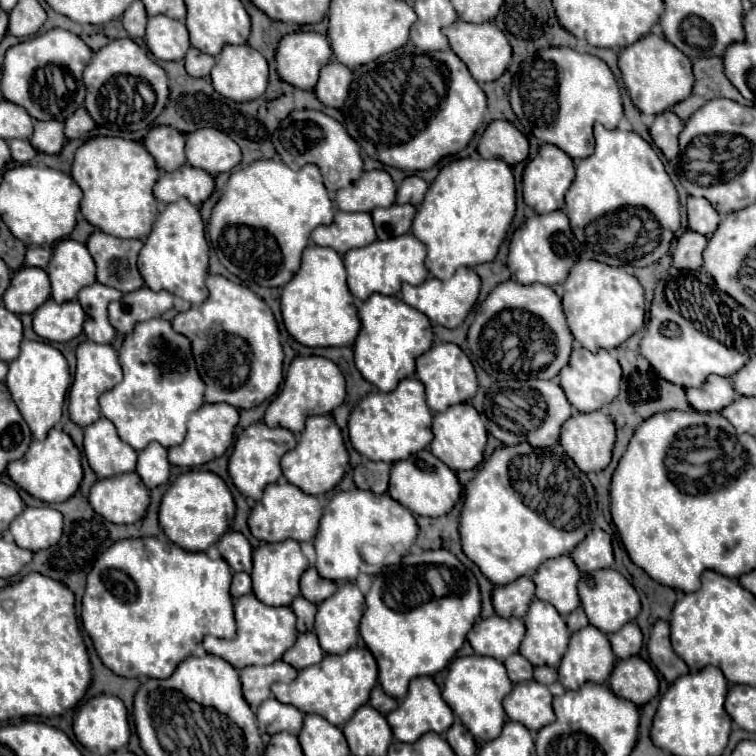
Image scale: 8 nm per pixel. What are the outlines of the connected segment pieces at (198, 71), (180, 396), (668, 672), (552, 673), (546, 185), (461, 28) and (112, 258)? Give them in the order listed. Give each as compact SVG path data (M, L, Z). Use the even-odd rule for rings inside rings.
M191 48L185 56L187 74L191 74L193 78L207 78L211 74L211 66L215 66L215 58L209 54L203 54L201 50Z
M163 318L137 322L135 330L123 336L123 344L119 348L119 364L123 368L123 380L99 398L101 414L115 424L119 438L125 440L129 446L133 446L135 450L143 450L149 442L159 442L165 448L171 448L183 442L189 416L205 402L203 398L205 386L203 386L203 378L199 378L195 358L191 354L191 340L175 332L171 322Z
M657 620L653 624L653 630L651 630L651 636L649 636L649 642L647 642L647 650L649 650L649 656L651 656L653 664L657 666L657 670L669 682L673 682L675 678L679 678L679 676L689 672L687 664L671 648L669 624L665 620Z
M539 666L535 668L535 680L541 684L551 684L557 680L557 670L551 666Z
M543 144L539 148L539 154L527 162L525 172L523 172L523 198L525 204L531 206L539 214L547 214L551 210L561 210L565 206L565 192L575 180L575 168L573 160L559 150L559 146Z
M457 20L447 28L447 38L449 38L453 52L467 64L471 76L477 82L497 80L507 70L507 64L511 60L511 44L507 42L505 34L493 22L473 24L473 22Z
M95 230L87 240L87 248L97 264L97 282L121 292L139 290L145 284L137 270L141 246L143 242L137 238L123 240Z

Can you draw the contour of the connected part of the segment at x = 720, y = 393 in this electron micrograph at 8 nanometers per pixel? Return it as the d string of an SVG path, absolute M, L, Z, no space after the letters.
M711 376L703 386L687 390L687 400L697 412L721 412L735 398L735 388L723 376Z

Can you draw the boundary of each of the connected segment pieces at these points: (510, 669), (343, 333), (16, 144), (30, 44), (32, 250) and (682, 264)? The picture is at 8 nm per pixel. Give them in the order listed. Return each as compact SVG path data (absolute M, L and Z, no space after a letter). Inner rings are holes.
M511 654L505 660L505 668L507 668L507 674L509 674L509 678L511 678L513 684L527 682L527 680L533 678L533 666L531 666L531 662L527 662L527 658L523 658L521 654Z
M315 244L307 246L303 250L299 272L281 292L281 312L285 328L303 346L351 346L355 342L355 334L359 334L359 316L347 288L343 258L331 248Z
M11 140L9 148L13 154L13 160L17 160L21 164L27 164L37 154L37 150L31 146L29 140Z
M53 28L45 34L33 36L25 42L19 42L15 46L11 46L5 54L5 62L3 62L3 96L19 106L23 106L31 118L37 120L65 120L69 114L73 114L85 98L85 86L83 86L83 70L87 66L87 62L91 60L91 48L73 32L63 30L63 28ZM53 66L61 66L63 70L67 70L73 78L75 78L75 92L69 94L67 98L57 96L55 92L51 92L51 70Z
M29 246L25 254L25 264L27 266L37 266L37 268L47 268L47 262L51 260L51 248L49 246Z
M685 230L677 238L677 246L673 250L673 266L679 270L697 270L703 264L703 250L707 246L707 238L703 234L695 234L693 230Z

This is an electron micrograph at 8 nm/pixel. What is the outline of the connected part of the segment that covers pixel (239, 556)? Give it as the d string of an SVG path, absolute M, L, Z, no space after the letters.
M229 530L217 542L217 548L219 548L221 556L227 560L227 564L231 566L231 570L251 572L251 544L241 532Z

